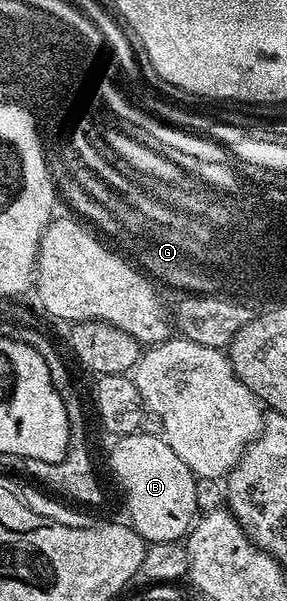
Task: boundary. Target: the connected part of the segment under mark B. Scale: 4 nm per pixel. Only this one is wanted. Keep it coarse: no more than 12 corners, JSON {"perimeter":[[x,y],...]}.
{"perimeter":[[160,435],[122,436],[109,468],[149,544],[195,523],[198,477]]}

